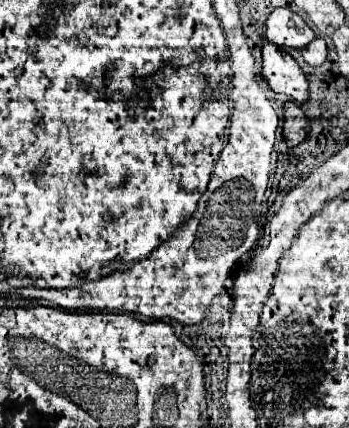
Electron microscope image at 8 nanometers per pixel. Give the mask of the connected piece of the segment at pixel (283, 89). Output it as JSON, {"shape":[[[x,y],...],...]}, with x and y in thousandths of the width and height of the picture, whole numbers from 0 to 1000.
{"shape":[[[754,98],[748,131],[754,131],[754,187],[782,215],[822,220],[851,238],[874,238],[885,229],[880,220],[885,206],[868,164],[817,117],[782,107],[777,98]]]}

